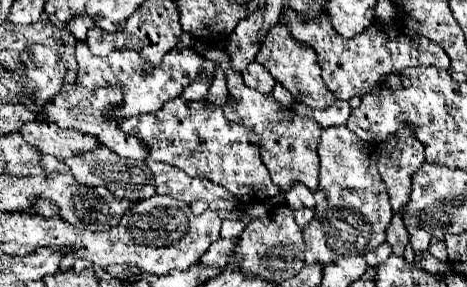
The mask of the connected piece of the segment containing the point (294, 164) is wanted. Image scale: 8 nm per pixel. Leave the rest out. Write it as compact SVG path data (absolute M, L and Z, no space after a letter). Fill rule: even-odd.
M206 49L204 57L210 61L218 61L222 71L226 73L228 81L228 101L224 105L224 115L230 121L236 121L244 127L250 127L260 137L260 155L264 165L268 167L272 181L284 191L290 189L292 183L304 183L310 191L316 189L316 171L318 171L318 137L320 125L310 117L300 117L292 109L282 107L272 95L256 93L254 89L246 87L242 75L234 71L228 63L228 53L224 49Z

